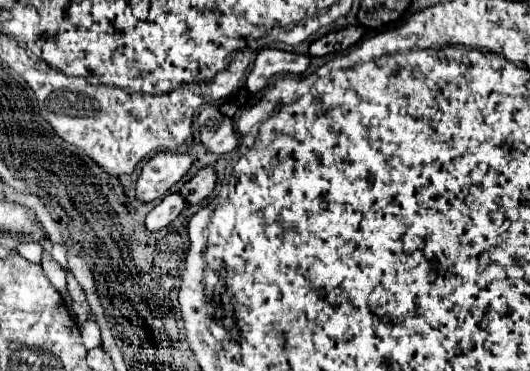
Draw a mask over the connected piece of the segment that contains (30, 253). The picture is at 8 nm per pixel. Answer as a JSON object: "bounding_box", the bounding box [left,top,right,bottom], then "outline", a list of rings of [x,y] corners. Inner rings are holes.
{"bounding_box":[16,242,43,264],"outline":[[[36,242],[20,243],[16,248],[16,252],[23,258],[27,259],[28,261],[40,264],[43,248],[37,247],[37,244],[39,243]]]}

